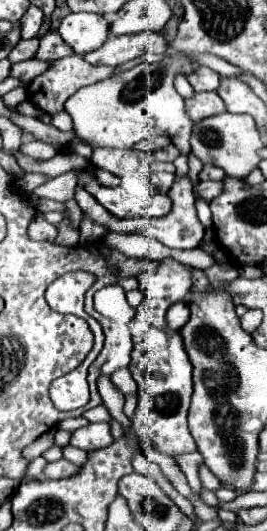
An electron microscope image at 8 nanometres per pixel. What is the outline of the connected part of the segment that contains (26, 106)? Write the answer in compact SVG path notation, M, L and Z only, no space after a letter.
M29 99L21 101L21 103L17 105L17 109L19 109L19 113L29 115L29 117L43 117L43 115L45 115L45 111L39 111L39 107L35 107L35 103L31 103Z

